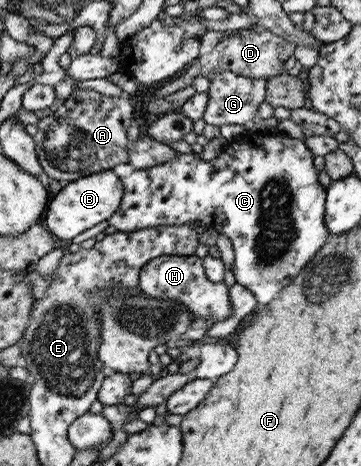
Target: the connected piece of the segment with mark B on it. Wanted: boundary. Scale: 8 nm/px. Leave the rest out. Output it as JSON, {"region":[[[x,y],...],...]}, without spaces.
{"region":[[[112,169],[95,172],[64,184],[58,193],[51,195],[43,217],[43,225],[58,238],[61,244],[66,245],[84,230],[108,220],[120,208],[123,199],[123,183]]]}

